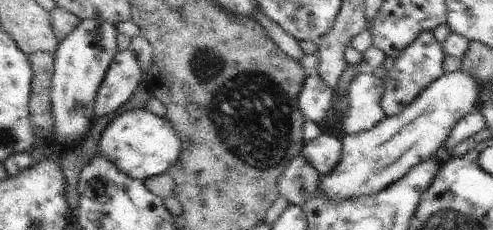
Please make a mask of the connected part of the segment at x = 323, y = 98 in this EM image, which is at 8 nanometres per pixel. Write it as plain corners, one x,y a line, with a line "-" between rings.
317,70
310,71
298,96
298,106
305,120
323,122
330,114
334,95
334,89
321,78

